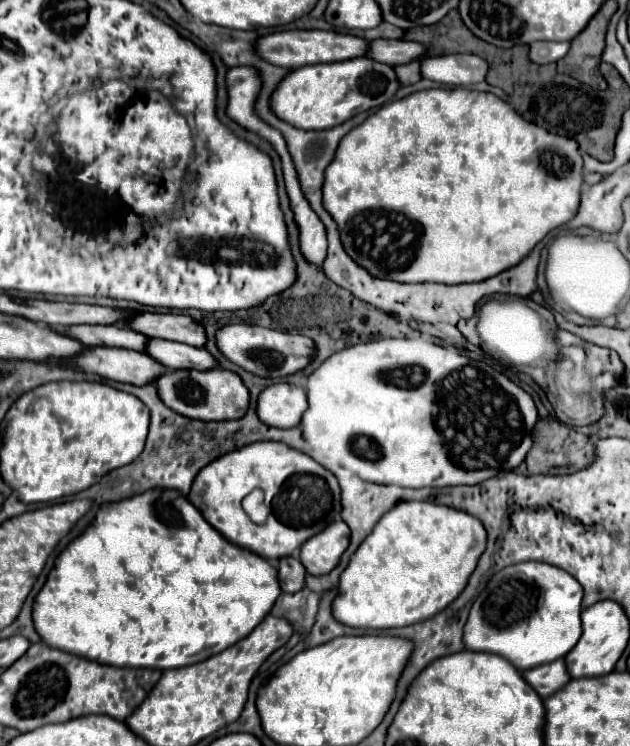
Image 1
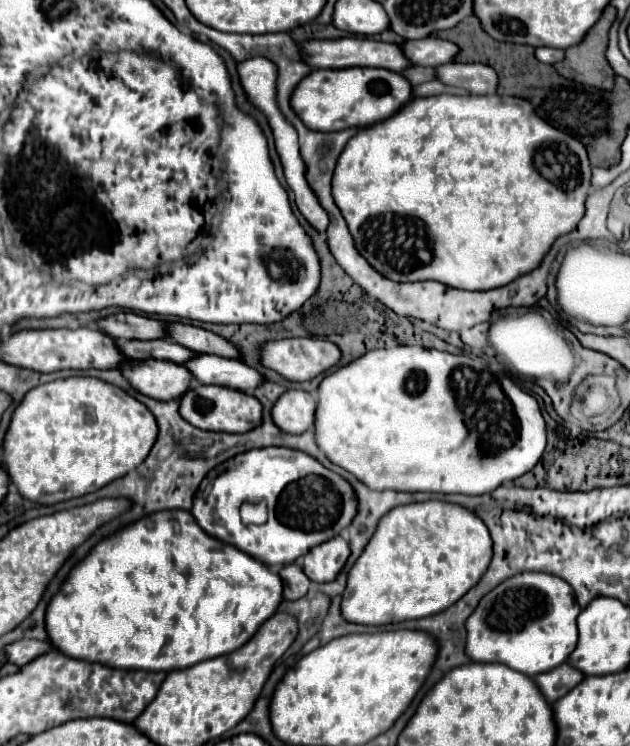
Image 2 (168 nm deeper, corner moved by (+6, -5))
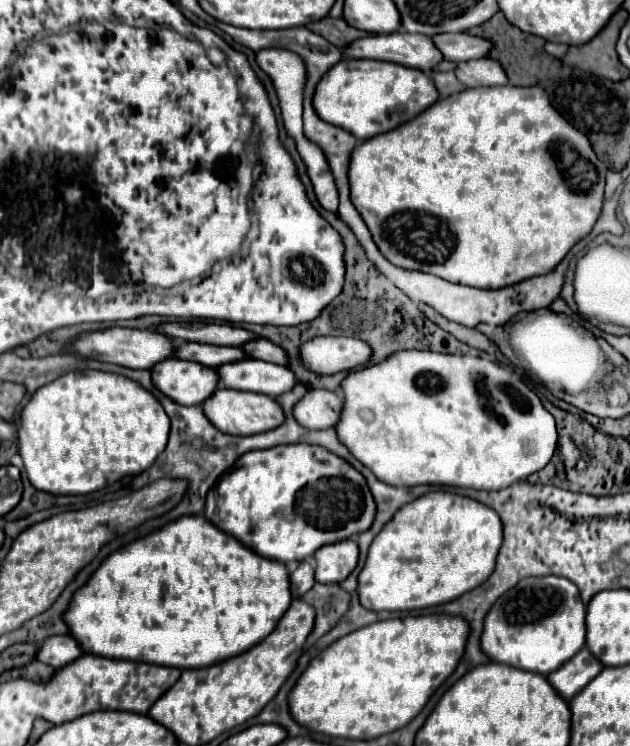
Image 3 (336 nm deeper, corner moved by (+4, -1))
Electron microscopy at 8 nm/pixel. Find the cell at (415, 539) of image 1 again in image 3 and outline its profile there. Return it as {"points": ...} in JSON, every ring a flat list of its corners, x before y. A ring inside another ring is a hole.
{"points":[[442,490,428,492,402,506,388,522,388,526,384,526,384,530,374,538,366,558,366,566,358,578,360,602,364,608,374,612,420,610,450,602,462,596,464,592,480,586,492,574,500,546,502,546,502,522,500,516,490,506,452,492]]}

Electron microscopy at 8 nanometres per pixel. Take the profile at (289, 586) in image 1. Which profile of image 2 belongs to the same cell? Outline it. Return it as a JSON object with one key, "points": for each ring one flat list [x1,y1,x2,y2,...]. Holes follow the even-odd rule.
{"points":[[298,564,284,566,280,570,280,578,284,584,284,598,286,600,298,600,304,596,304,586,306,586,306,592,310,588,310,580,308,580,308,576,304,576,304,572]]}

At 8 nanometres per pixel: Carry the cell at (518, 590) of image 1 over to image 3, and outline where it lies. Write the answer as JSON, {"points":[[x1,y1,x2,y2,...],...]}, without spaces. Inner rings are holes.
{"points":[[544,576,544,578,524,578,512,590,502,594,484,620,482,650,494,660,520,670,530,670,548,676,552,670,560,668,568,658,572,658,586,642,586,606,578,596,578,588,562,576]]}

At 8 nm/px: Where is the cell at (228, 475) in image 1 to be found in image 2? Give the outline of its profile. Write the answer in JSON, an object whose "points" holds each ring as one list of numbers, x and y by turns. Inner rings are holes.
{"points":[[270,446,236,454,210,470,194,494,190,512,202,530,216,540,236,546,268,566,286,566,350,526,356,516,356,506,354,490,344,478,326,470,318,460,300,450],[246,500,266,502,266,524,244,526,240,522,238,508]]}

